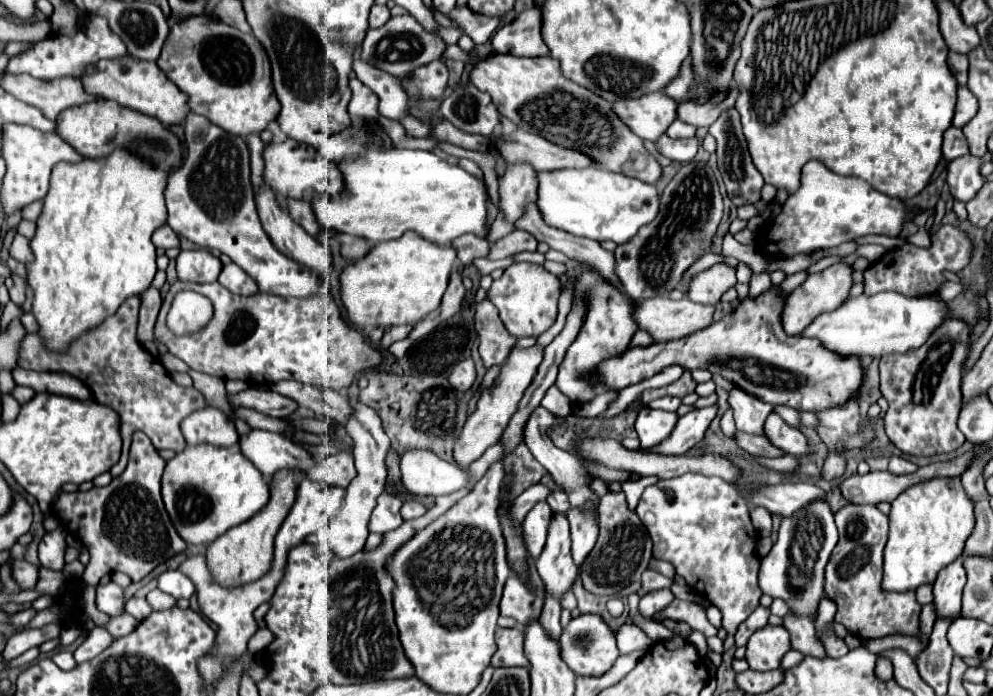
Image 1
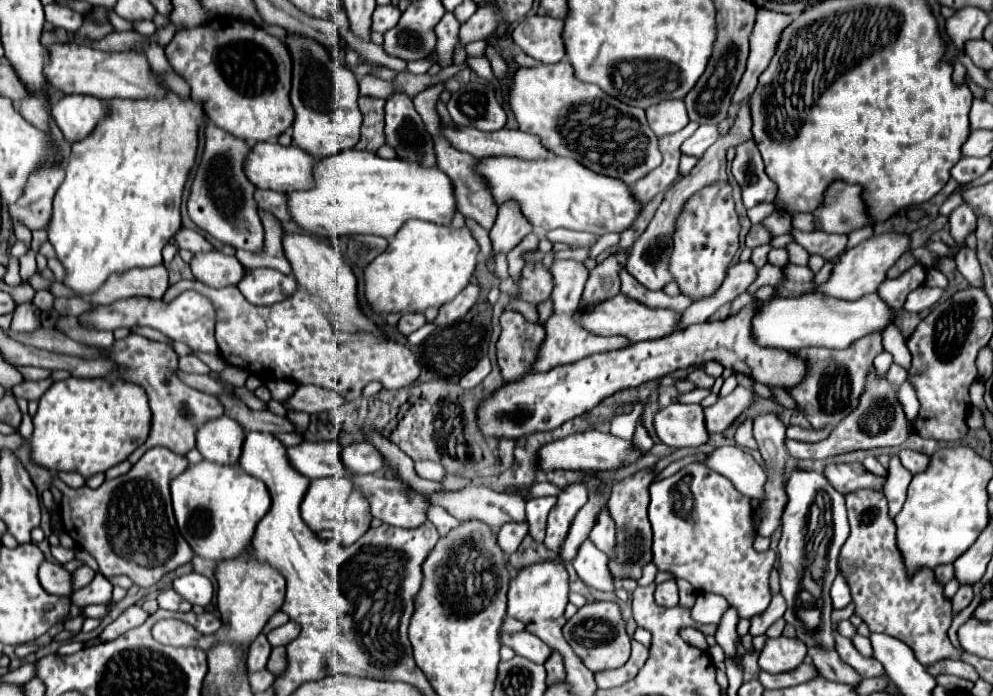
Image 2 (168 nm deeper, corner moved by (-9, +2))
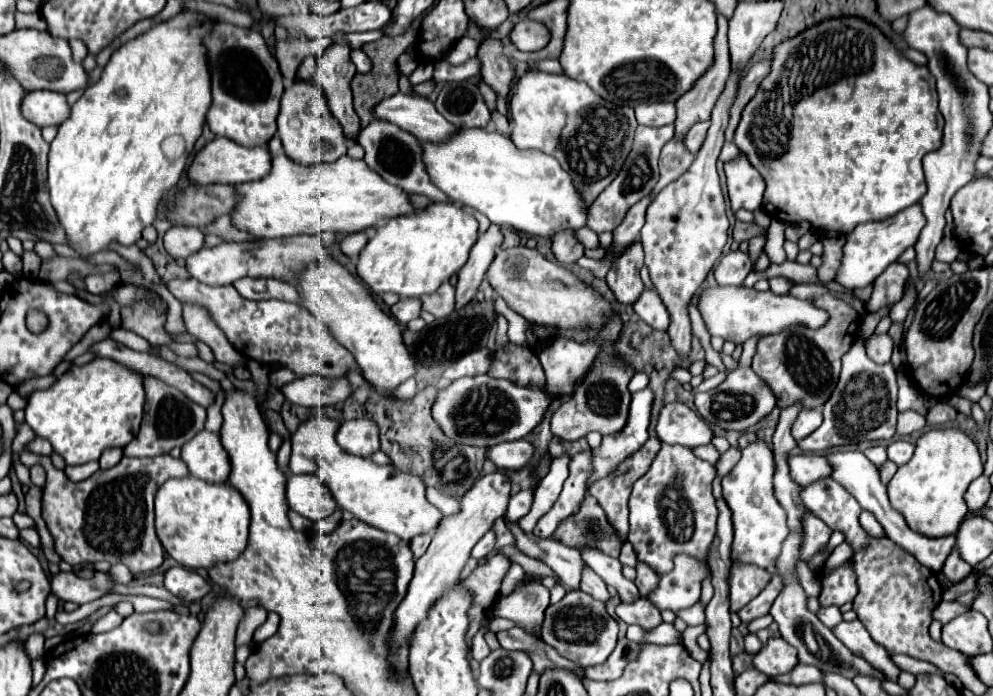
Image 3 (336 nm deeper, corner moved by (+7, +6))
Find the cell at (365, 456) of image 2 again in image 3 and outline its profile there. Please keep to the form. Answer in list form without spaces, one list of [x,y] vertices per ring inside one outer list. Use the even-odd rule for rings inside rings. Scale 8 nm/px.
[[[350,419],[344,421],[336,435],[340,447],[344,447],[352,455],[370,457],[374,451],[380,449],[378,425],[370,419]]]

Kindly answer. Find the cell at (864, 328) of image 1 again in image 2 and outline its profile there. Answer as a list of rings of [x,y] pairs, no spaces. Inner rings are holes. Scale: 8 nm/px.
[[[810,293],[798,299],[778,297],[766,301],[754,317],[752,333],[758,345],[782,347],[788,351],[798,351],[804,347],[848,349],[854,341],[872,333],[882,333],[892,323],[896,323],[894,309],[876,293],[864,295],[860,301],[824,301],[824,297]]]

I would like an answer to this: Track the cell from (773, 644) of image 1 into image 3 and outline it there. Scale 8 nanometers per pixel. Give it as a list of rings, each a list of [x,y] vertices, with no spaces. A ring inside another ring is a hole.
[[[782,637],[768,641],[768,645],[754,655],[754,667],[768,677],[778,677],[790,673],[798,665],[798,653]]]

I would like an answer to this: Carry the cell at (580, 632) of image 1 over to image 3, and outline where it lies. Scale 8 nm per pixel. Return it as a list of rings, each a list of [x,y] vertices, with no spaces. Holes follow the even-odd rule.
[[[576,589],[568,591],[558,603],[546,609],[546,619],[542,625],[542,641],[554,647],[560,655],[570,661],[576,661],[580,667],[590,667],[604,663],[614,651],[618,639],[618,623],[606,613],[602,601],[596,601],[588,593]]]

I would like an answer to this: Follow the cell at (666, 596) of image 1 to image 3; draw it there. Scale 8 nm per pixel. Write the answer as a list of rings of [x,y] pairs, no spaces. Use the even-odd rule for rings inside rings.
[[[638,561],[638,565],[636,565],[636,573],[638,573],[638,577],[636,577],[634,583],[638,585],[642,597],[646,597],[648,591],[652,591],[652,589],[656,587],[656,583],[658,583],[658,573],[656,573],[650,565],[640,563],[640,561]]]

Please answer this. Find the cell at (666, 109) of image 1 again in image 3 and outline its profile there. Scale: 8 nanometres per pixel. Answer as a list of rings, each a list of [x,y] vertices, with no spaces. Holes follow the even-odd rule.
[[[644,103],[636,107],[636,119],[640,125],[664,127],[664,125],[674,123],[676,107],[668,103]]]

